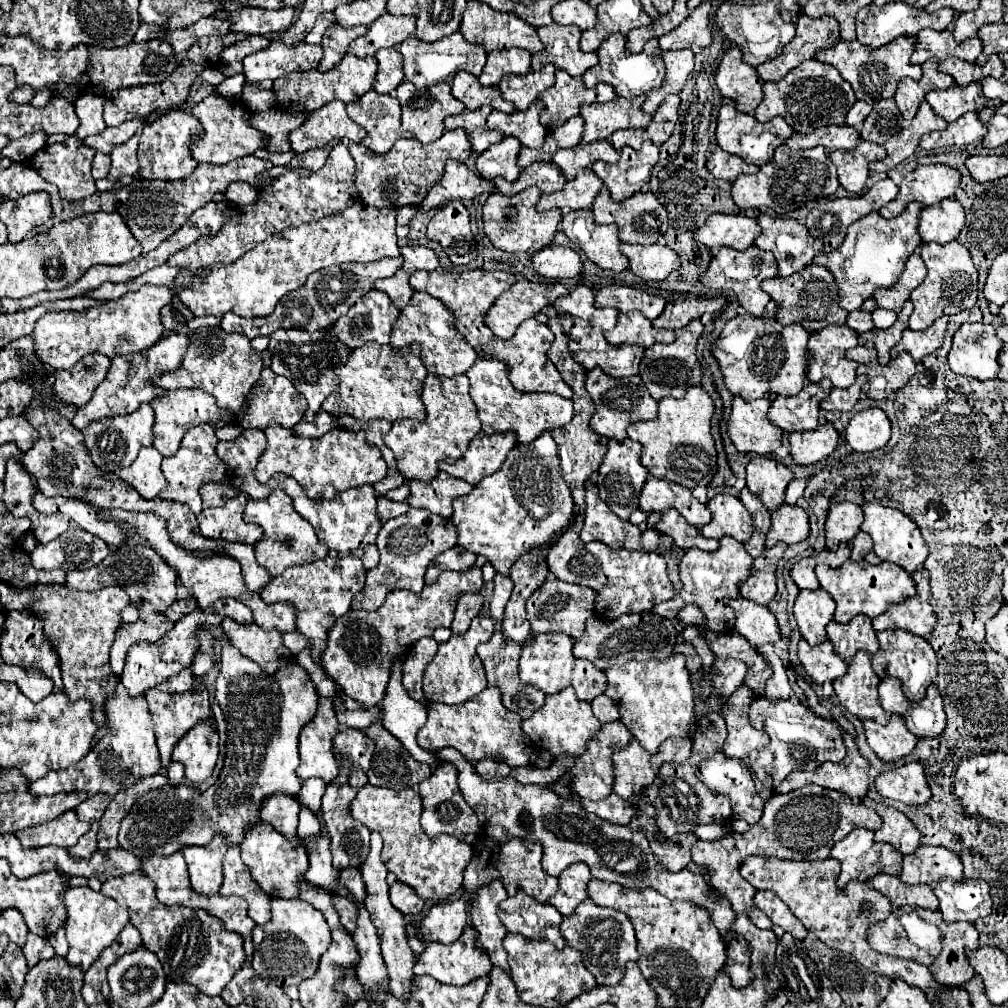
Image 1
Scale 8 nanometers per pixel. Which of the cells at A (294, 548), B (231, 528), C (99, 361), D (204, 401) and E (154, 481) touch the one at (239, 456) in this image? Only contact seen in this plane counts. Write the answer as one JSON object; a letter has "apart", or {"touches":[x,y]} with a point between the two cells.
{"A":{"touches":[260,499]},"B":{"touches":[245,492]},"C":"apart","D":"apart","E":"apart"}

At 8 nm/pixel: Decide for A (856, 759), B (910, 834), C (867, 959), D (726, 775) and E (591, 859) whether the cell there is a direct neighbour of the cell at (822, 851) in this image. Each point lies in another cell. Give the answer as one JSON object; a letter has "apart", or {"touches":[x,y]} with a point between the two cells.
{"A":{"touches":[815,785]},"B":{"touches":[876,812]},"C":{"touches":[770,857]},"D":{"touches":[760,817]},"E":{"touches":[730,906]}}

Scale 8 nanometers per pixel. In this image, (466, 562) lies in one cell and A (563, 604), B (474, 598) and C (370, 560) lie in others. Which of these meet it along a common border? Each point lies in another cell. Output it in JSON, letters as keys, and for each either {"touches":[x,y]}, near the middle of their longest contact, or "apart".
{"A":"apart","B":"apart","C":"apart"}

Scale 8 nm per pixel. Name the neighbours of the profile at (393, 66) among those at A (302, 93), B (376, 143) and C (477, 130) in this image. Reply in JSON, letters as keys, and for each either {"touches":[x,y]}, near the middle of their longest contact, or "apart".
{"A":{"touches":[376,71]},"B":{"touches":[381,93]},"C":"apart"}

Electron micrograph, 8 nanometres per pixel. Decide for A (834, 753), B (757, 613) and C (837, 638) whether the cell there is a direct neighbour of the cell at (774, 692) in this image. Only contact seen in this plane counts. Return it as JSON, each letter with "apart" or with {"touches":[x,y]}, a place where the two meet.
{"A":{"touches":[777,699]},"B":{"touches":[765,644]},"C":"apart"}

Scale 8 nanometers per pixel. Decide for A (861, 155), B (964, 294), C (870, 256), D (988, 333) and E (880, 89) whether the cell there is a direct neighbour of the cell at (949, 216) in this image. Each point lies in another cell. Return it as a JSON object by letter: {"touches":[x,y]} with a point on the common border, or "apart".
{"A":"apart","B":{"touches":[939,243]},"C":{"touches":[917,226]},"D":"apart","E":"apart"}

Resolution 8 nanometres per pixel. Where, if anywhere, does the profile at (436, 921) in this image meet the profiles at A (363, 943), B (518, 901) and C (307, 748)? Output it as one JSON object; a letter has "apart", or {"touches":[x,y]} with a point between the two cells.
{"A":"apart","B":"apart","C":"apart"}

